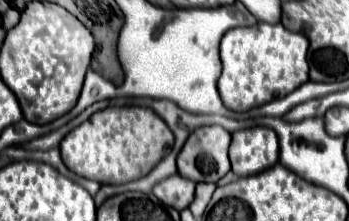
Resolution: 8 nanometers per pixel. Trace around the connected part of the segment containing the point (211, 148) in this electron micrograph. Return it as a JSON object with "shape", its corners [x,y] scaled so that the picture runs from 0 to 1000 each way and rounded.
{"shape":[[[593,566],[593,575],[564,575],[542,629],[530,638],[519,692],[507,701],[507,765],[513,765],[513,792],[570,828],[570,819],[587,819],[587,828],[622,828],[656,765],[656,710],[650,710],[650,674],[656,674],[656,647],[662,647],[662,602],[645,593],[639,575],[628,566]]]}

